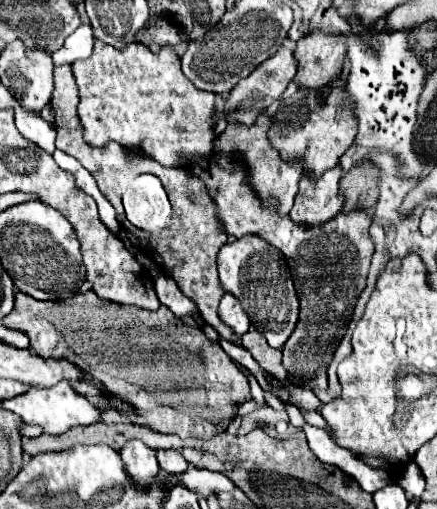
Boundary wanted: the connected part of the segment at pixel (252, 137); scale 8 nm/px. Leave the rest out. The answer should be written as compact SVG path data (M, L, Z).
M261 113L253 125L245 127L243 123L233 123L233 127L227 127L217 139L215 139L215 151L229 157L231 151L239 151L243 155L243 161L247 163L249 169L249 183L253 185L253 189L263 197L263 195L271 195L275 199L279 199L279 213L289 213L293 207L293 199L297 195L297 183L303 175L303 165L301 159L293 159L293 161L285 161L281 159L281 155L271 147L269 139L267 139L267 131L271 127L271 119Z

